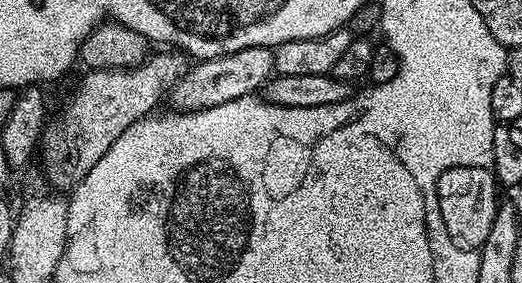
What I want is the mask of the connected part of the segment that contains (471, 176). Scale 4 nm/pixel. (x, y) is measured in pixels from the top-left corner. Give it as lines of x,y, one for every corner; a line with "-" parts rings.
454,165
445,166
436,181
436,195
439,199
439,213
445,232
467,248
481,248
494,223
499,202
496,201
498,182
487,166

